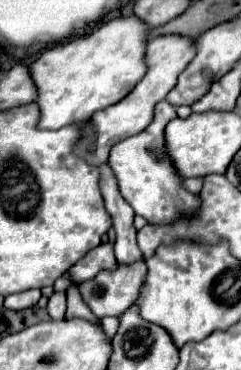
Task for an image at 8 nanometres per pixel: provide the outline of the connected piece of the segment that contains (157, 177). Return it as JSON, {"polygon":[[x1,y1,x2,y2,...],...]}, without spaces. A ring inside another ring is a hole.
{"polygon":[[160,100,154,108,152,124,140,134,114,144,108,156,108,166,116,176,122,198,134,208,136,214,144,216,150,224,160,224,160,222,168,224,168,220,172,222,178,216,192,212,200,204,200,198,196,194,190,194,180,186,180,178,172,162,168,160,164,148,164,126,172,118,176,118,176,108,166,100]]}

